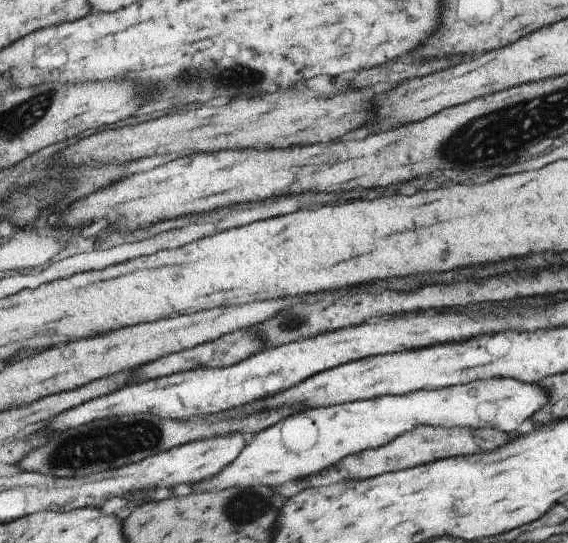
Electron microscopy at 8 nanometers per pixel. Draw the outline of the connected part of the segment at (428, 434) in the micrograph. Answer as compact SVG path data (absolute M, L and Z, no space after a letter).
M419 426L411 434L401 434L395 438L395 442L389 442L387 446L381 446L379 450L367 450L363 454L350 455L351 458L343 458L339 462L339 468L345 468L349 472L349 478L371 478L383 472L393 472L393 470L403 470L403 468L413 468L419 464L429 464L441 458L455 458L455 456L465 456L465 454L479 454L479 452L489 452L497 450L511 442L511 436L499 430L467 430L467 428L425 428Z

